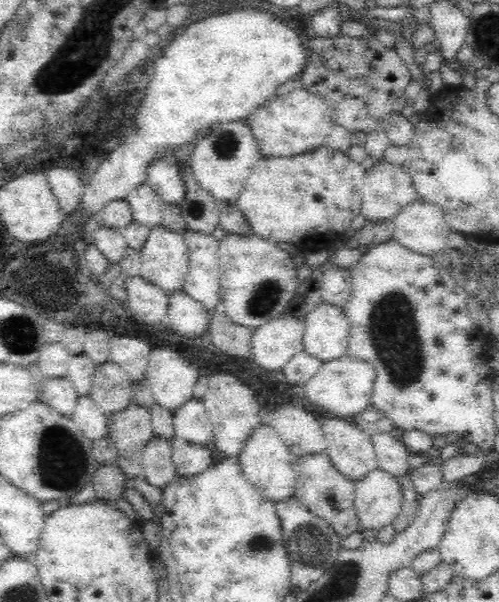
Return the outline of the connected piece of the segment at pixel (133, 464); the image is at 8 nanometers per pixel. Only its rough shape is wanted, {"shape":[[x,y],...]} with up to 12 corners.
{"shape":[[130,404],[107,422],[125,482],[141,476],[154,437],[149,409]]}

